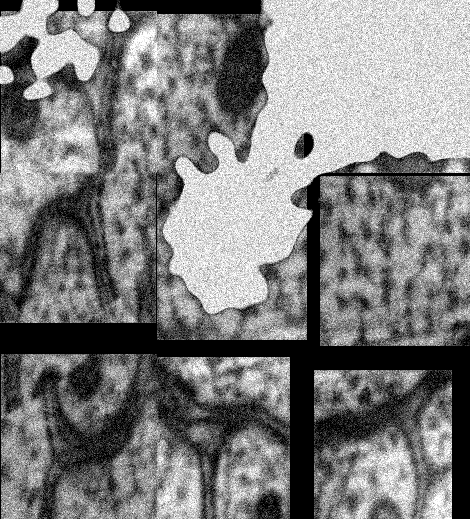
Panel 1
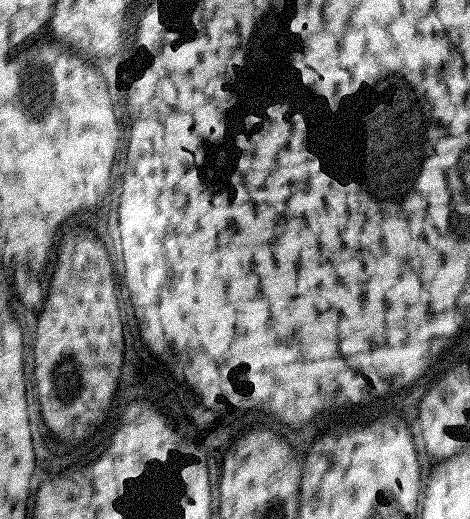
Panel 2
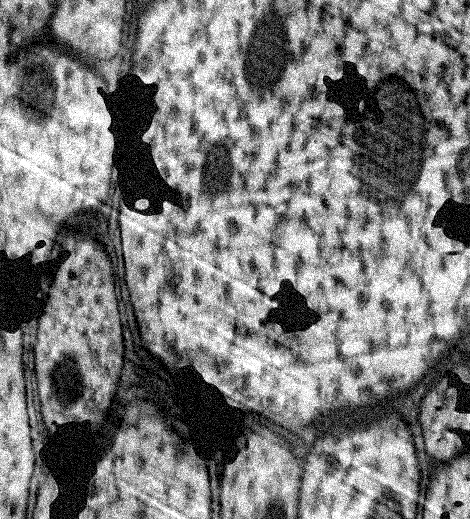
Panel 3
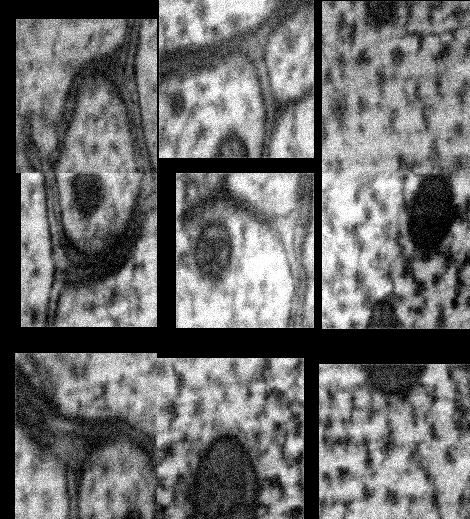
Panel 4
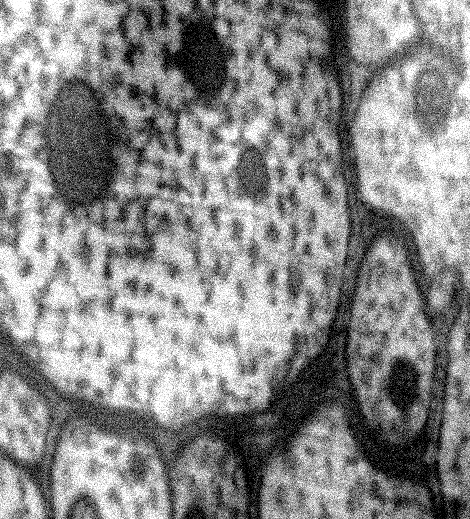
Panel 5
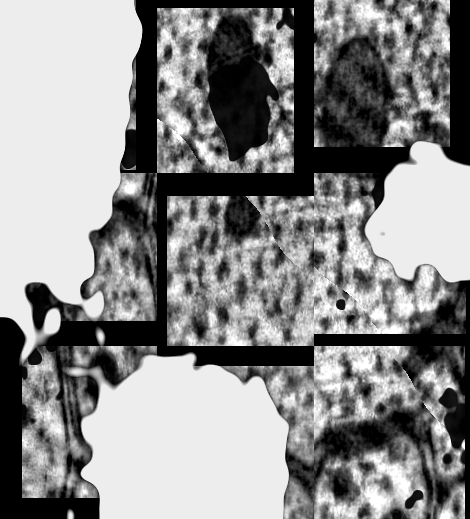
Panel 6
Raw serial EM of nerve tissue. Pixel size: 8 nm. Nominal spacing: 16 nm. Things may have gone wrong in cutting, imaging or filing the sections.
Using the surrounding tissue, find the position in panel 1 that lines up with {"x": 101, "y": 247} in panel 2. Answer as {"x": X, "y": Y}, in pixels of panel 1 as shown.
{"x": 82, "y": 236}

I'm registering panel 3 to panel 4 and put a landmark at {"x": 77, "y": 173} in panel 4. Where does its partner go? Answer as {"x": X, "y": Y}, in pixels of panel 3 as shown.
{"x": 56, "y": 365}

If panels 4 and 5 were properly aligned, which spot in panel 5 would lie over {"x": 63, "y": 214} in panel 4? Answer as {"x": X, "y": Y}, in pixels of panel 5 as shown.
{"x": 427, "y": 407}

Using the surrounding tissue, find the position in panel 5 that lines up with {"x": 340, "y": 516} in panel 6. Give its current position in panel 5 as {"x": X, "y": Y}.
{"x": 138, "y": 501}

